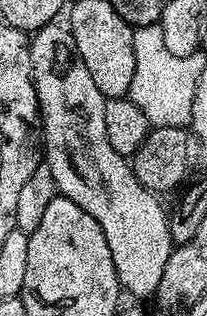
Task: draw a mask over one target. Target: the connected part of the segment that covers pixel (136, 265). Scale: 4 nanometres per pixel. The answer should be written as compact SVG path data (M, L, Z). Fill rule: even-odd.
M57 22L49 23L48 26L40 28L33 32L30 39L30 68L32 69L32 81L34 88L38 91L38 109L40 112L40 131L44 136L44 163L52 169L52 177L58 186L58 194L63 195L65 199L76 201L76 205L80 205L80 209L84 209L84 213L88 213L96 221L96 225L100 225L100 229L104 229L104 237L108 241L108 249L112 249L112 265L116 265L116 273L118 274L118 286L123 292L126 291L130 295L135 295L138 299L146 299L157 296L158 286L164 277L164 267L168 265L168 257L174 252L175 243L170 236L170 216L167 208L162 208L162 203L155 192L144 189L144 185L140 185L140 181L134 175L133 166L128 162L127 156L116 153L116 149L112 149L112 145L108 145L108 137L104 129L104 109L106 108L106 96L100 93L100 89L96 89L96 81L92 81L92 76L88 74L88 65L84 65L84 61L80 57L80 53L76 49L76 41L72 37L69 26L62 25L58 27Z

